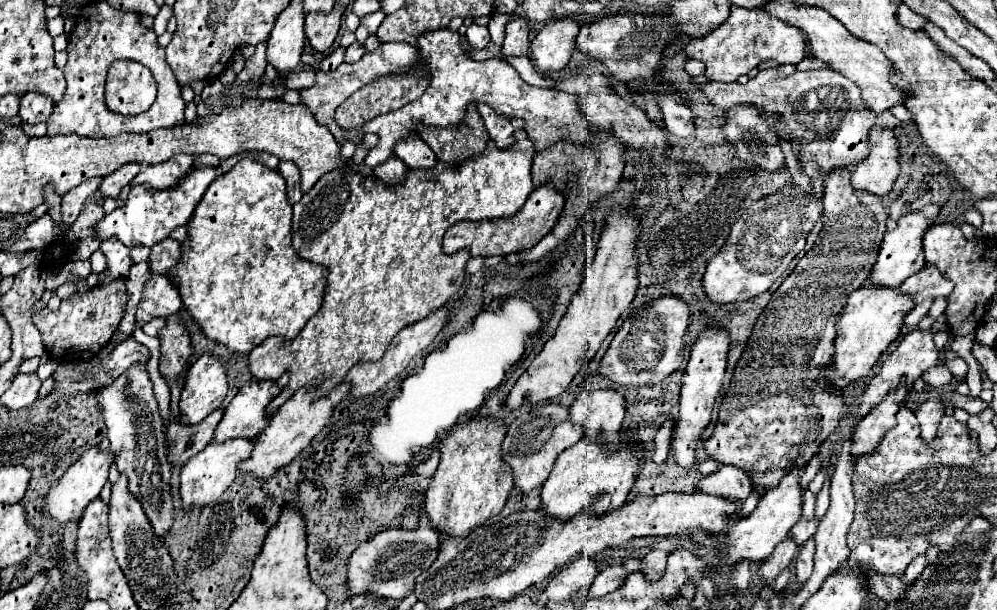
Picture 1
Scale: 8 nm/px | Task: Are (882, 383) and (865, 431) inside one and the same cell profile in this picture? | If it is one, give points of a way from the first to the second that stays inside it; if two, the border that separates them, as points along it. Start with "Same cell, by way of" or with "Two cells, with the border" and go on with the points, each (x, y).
Two cells, with the border (854, 425), (858, 424), (868, 414), (868, 411), (879, 405), (880, 401), (883, 401), (889, 392), (893, 392), (902, 386), (911, 391)

